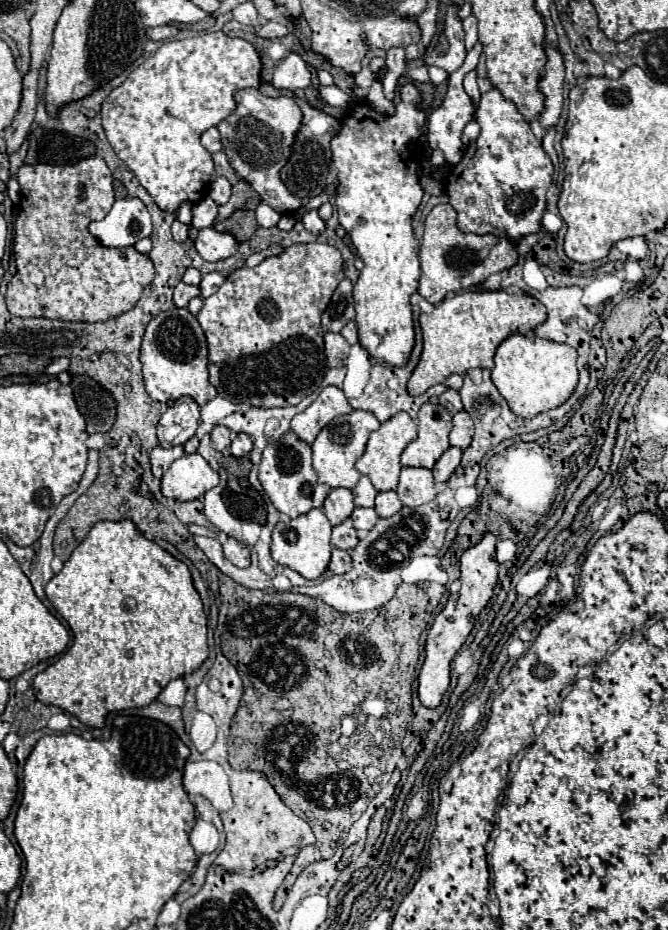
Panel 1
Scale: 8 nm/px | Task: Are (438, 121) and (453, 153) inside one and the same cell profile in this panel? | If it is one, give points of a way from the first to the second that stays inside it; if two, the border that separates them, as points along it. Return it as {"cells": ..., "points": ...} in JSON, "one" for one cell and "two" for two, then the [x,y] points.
{"cells":"one","points":[[444,137]]}

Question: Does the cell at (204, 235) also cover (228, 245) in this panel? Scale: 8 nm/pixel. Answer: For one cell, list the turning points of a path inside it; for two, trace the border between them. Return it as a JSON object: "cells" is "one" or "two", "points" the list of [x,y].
{"cells":"one","points":[[216,241]]}

